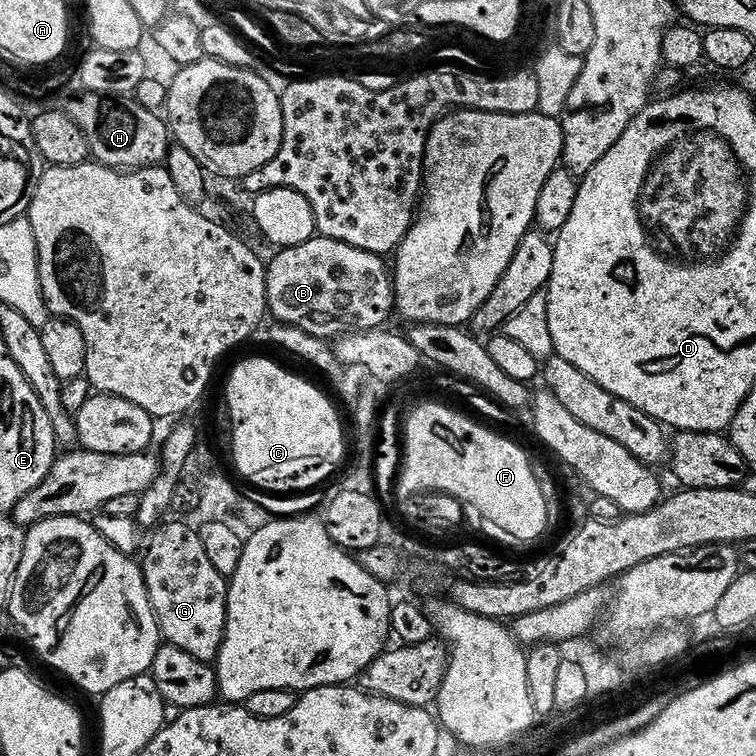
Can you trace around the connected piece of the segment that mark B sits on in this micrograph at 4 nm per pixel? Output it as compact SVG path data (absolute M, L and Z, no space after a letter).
M317 235L304 244L285 247L277 251L273 260L267 261L268 269L268 312L276 315L278 319L285 320L288 326L306 326L315 320L338 320L342 312L352 316L360 316L361 325L369 329L379 329L383 320L389 315L384 304L392 308L384 296L388 296L388 287L393 285L390 279L389 265L380 268L385 260L383 255L360 250L341 240L331 240L328 236Z

